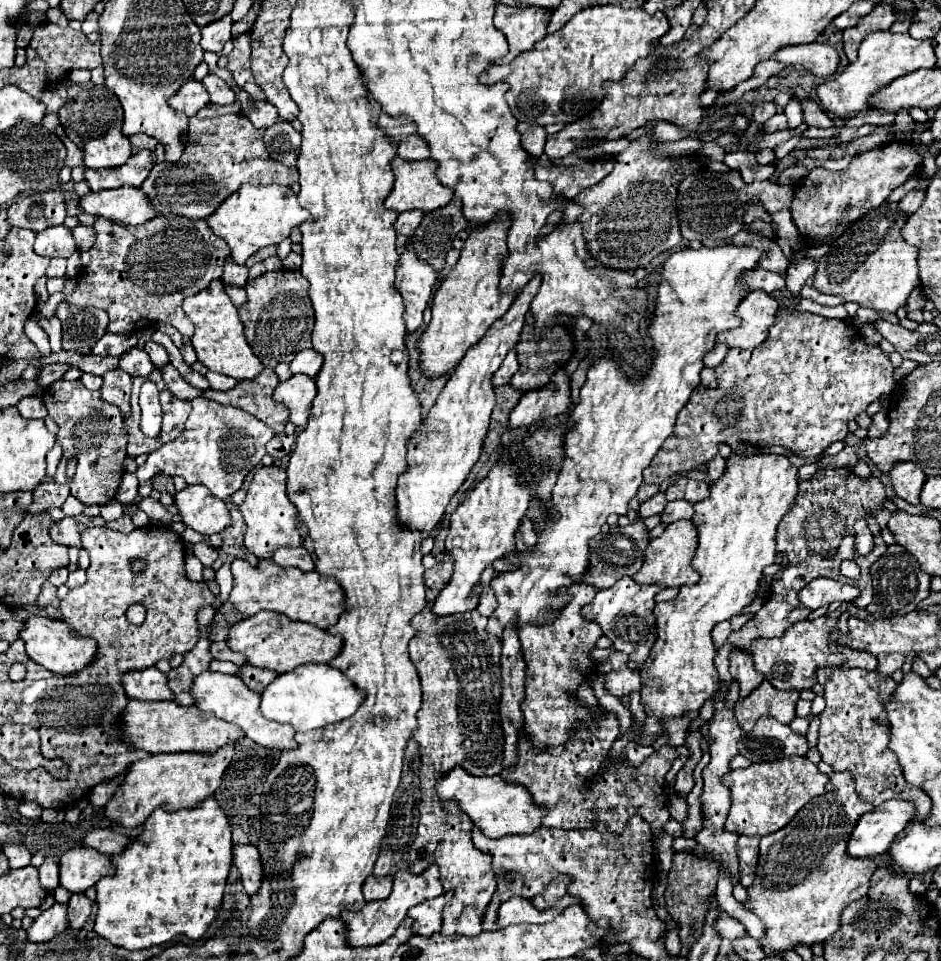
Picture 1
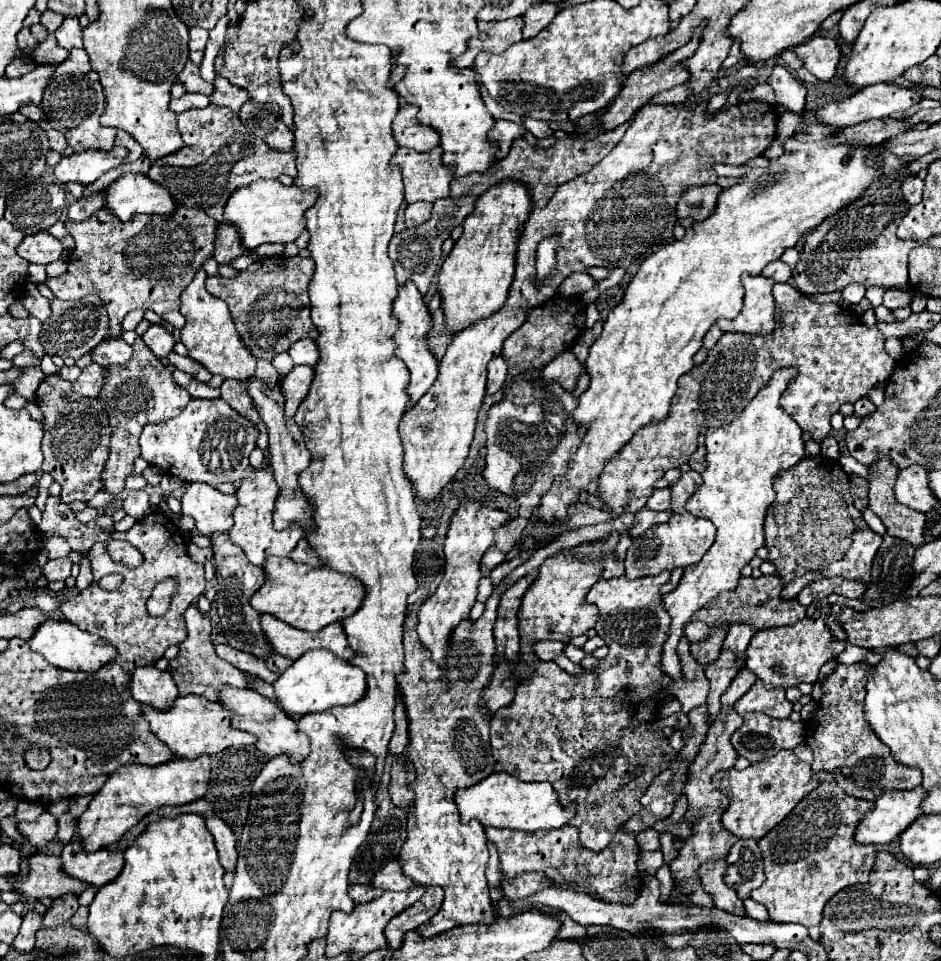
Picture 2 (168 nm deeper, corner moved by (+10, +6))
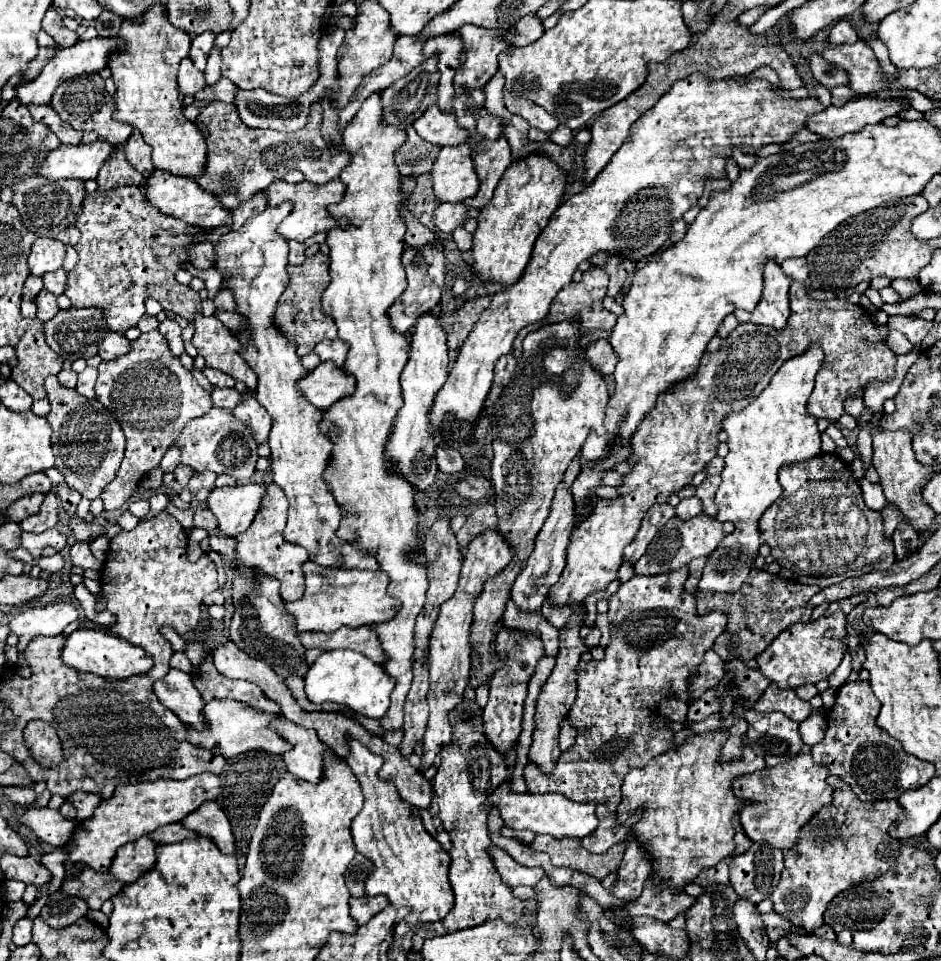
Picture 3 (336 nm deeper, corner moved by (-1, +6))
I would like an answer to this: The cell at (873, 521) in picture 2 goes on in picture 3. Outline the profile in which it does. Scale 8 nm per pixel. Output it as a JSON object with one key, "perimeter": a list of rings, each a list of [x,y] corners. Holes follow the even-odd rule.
{"perimeter":[[[865,477],[859,481],[859,485],[861,485],[861,489],[863,489],[863,499],[865,499],[865,503],[867,503],[871,509],[875,509],[875,511],[883,511],[887,499],[885,499],[885,495],[883,495],[881,485],[879,485],[879,483],[871,483],[871,481],[865,479]]]}

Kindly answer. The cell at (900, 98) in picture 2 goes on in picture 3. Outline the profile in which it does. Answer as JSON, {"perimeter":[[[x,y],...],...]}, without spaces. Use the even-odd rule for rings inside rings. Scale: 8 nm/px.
{"perimeter":[[[861,97],[845,107],[827,107],[807,119],[807,129],[821,139],[833,139],[845,133],[855,133],[865,125],[877,125],[885,117],[897,115],[903,99],[869,99]]]}

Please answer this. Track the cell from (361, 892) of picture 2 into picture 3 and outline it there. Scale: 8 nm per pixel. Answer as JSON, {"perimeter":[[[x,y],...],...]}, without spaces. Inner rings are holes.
{"perimeter":[[[377,895],[377,897],[357,897],[349,901],[349,913],[355,919],[357,925],[365,925],[373,915],[383,911],[387,907],[387,897]]]}

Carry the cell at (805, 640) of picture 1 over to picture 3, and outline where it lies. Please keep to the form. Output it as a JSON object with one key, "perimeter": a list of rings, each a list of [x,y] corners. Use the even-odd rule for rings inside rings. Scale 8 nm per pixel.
{"perimeter":[[[837,611],[831,617],[819,617],[817,621],[809,623],[795,623],[789,629],[785,629],[773,643],[757,655],[759,671],[777,683],[781,689],[797,689],[805,683],[817,683],[821,679],[827,679],[843,661],[843,655],[847,647],[843,645],[845,637],[845,615],[843,611]]]}

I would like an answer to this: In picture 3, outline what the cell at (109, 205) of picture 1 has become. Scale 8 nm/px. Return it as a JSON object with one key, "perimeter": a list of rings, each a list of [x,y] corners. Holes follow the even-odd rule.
{"perimeter":[[[155,171],[151,177],[147,177],[147,199],[157,209],[163,209],[163,213],[177,217],[195,227],[215,229],[219,225],[231,225],[231,211],[223,209],[223,205],[219,205],[219,201],[215,201],[213,193],[207,193],[205,189],[201,189],[189,177],[177,177],[171,173]]]}

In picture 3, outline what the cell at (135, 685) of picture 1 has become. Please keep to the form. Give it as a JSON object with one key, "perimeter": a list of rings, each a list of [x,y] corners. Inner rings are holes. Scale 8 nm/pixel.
{"perimeter":[[[171,669],[163,679],[155,683],[155,695],[159,701],[171,709],[185,725],[191,725],[193,729],[203,731],[207,727],[203,717],[203,697],[195,689],[191,677],[183,671]]]}

